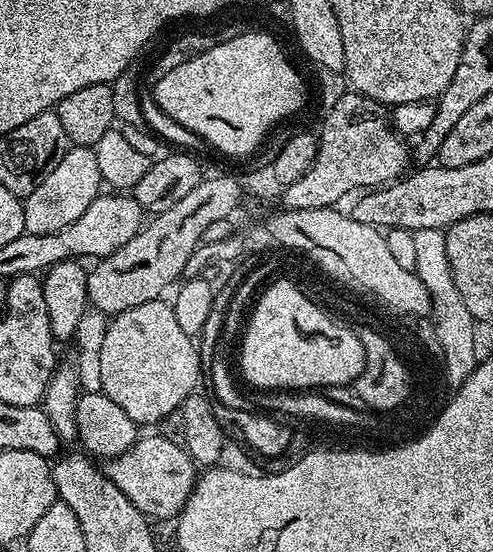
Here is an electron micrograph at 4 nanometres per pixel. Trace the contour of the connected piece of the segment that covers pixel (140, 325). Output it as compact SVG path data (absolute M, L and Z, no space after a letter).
M163 298L146 301L142 305L134 305L134 309L126 309L109 322L106 341L102 341L102 391L136 424L156 425L170 413L180 410L184 400L197 390L196 382L200 378L202 372L197 344L193 336L182 333L174 318L171 302Z

